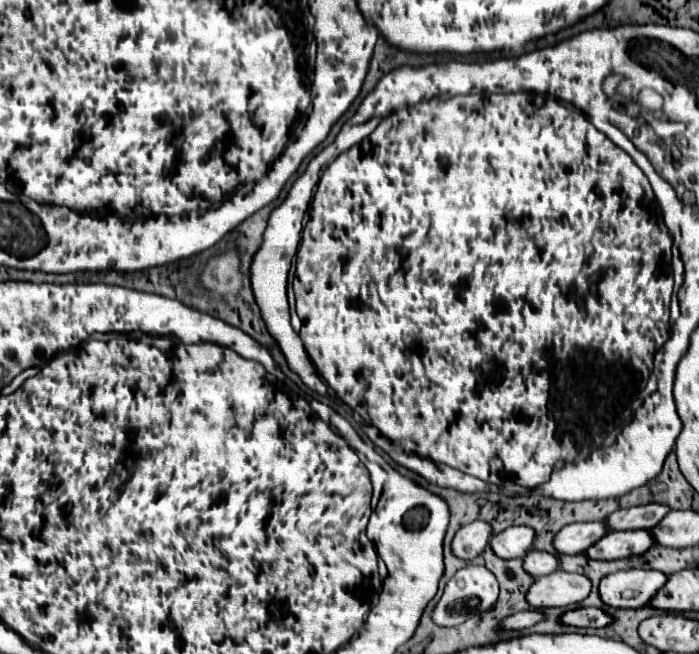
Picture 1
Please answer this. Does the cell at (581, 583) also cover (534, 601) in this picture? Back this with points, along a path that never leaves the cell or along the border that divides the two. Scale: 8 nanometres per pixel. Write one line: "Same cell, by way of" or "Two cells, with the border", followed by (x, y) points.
Same cell, by way of (564, 580)

